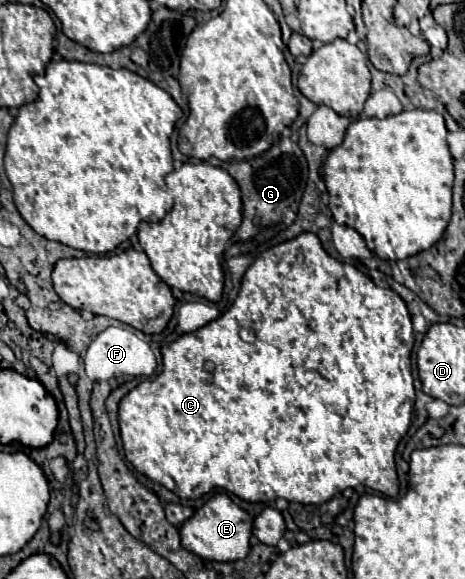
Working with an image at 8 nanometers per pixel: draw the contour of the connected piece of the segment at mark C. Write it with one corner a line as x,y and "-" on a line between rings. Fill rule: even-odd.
301,233
299,237
275,245
269,251
261,253
255,259
255,263
245,271
241,279
239,295
233,301
231,309
223,313
219,319
203,325
193,333
181,335
177,341
163,347
161,349
163,371
153,381
139,383
121,399
119,427
121,427
125,457
133,463
133,467
139,473
161,483
163,487
167,487
169,491
173,491
183,499
199,499
201,495
213,489
223,489
251,503
265,503
281,497
303,505
319,505
329,501
337,493
357,485
371,487
373,491
379,491
387,497
397,497
399,479
395,471
395,449
401,437
409,429
413,405
415,405
411,351
413,351
413,327
411,327
411,313
407,309
407,303
393,289
383,289
373,285
373,281
353,265
329,257
315,233
-
243,327
255,331
253,343
245,343
239,337
239,331
-
205,375
211,375
211,383
205,381

